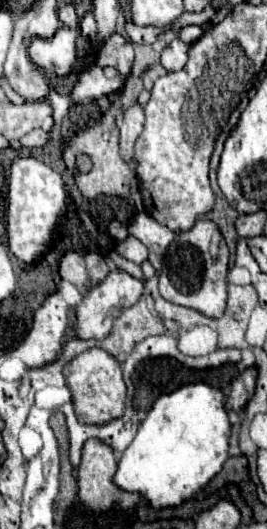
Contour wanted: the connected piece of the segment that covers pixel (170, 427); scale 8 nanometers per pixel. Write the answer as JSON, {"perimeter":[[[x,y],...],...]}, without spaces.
{"perimeter":[[[206,383],[182,385],[156,399],[138,435],[120,457],[114,483],[124,491],[142,493],[156,509],[180,505],[222,469],[228,459],[230,431],[222,389]]]}

